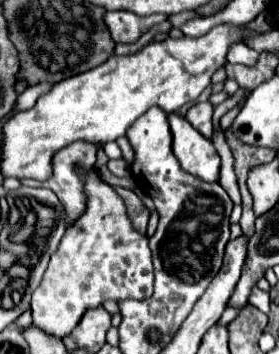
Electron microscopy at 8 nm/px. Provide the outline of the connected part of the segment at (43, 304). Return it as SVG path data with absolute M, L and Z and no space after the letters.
M90 172L90 176L86 178L86 194L88 194L86 212L64 234L58 250L50 258L50 264L42 276L40 286L32 294L34 324L38 328L42 328L44 332L56 334L60 338L64 338L68 332L72 332L72 328L78 324L78 320L82 318L82 314L88 308L100 306L104 300L148 298L152 294L152 284L154 284L148 238L132 228L122 198L106 182L102 182L96 172Z

